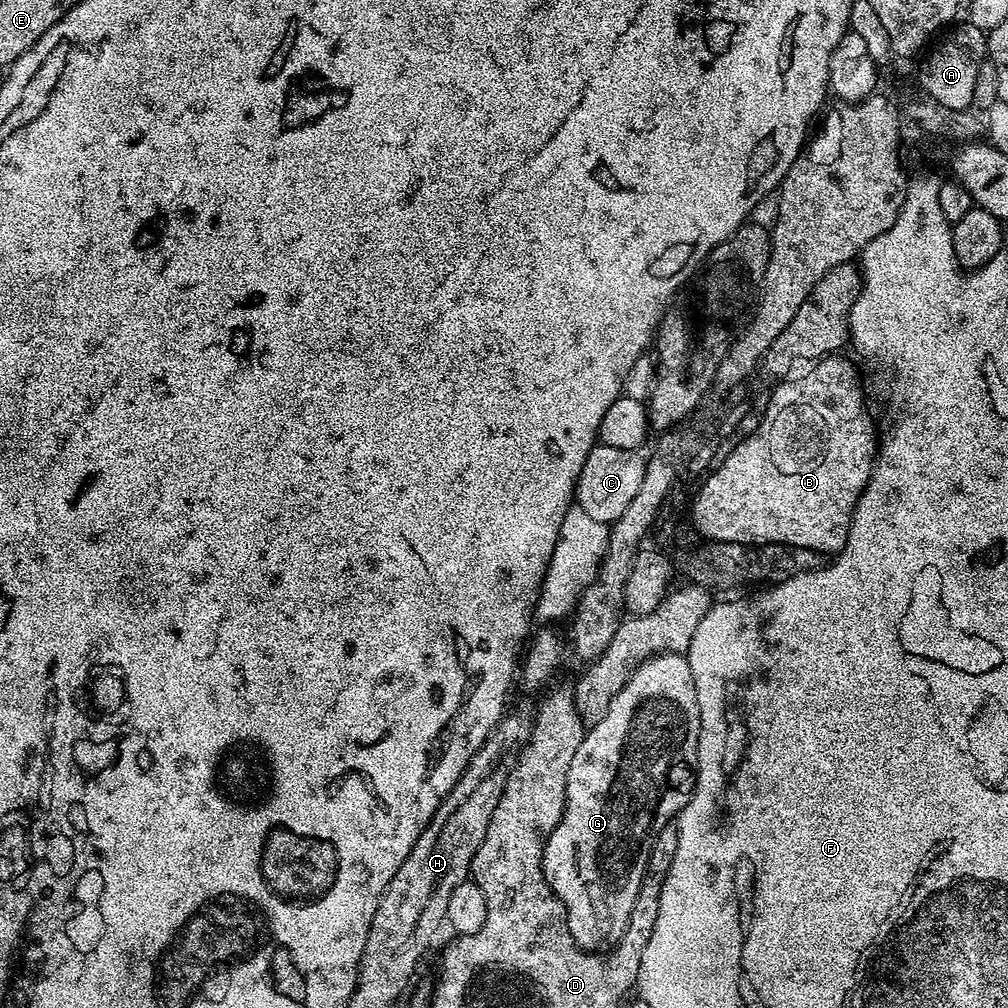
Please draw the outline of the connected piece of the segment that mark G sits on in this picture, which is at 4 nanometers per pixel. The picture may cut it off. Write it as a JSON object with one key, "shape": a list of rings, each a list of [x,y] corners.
{"shape":[[[661,652],[660,655],[649,656],[647,660],[642,660],[631,671],[627,677],[625,685],[613,695],[613,701],[610,702],[609,709],[606,714],[601,717],[601,721],[597,725],[589,727],[584,734],[584,741],[578,746],[578,750],[574,754],[574,758],[570,762],[570,774],[566,778],[566,802],[564,803],[564,817],[558,822],[558,826],[550,834],[550,838],[544,844],[542,853],[542,867],[544,870],[544,881],[552,888],[552,892],[564,903],[564,912],[568,915],[568,929],[572,935],[572,942],[581,950],[611,950],[615,948],[617,942],[622,938],[622,934],[626,934],[626,926],[630,922],[630,914],[634,910],[634,902],[638,898],[638,890],[642,886],[642,878],[644,872],[648,868],[648,860],[652,856],[654,847],[654,838],[659,836],[665,828],[669,827],[679,817],[680,811],[690,802],[692,791],[696,789],[696,747],[698,746],[698,734],[700,733],[700,715],[698,714],[698,694],[694,690],[694,682],[692,681],[692,665],[687,655],[678,652]]]}

